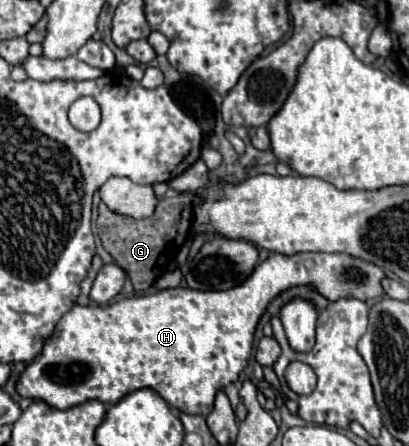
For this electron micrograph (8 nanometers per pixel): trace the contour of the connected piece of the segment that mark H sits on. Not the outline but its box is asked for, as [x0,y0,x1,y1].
[18,253,384,415]

